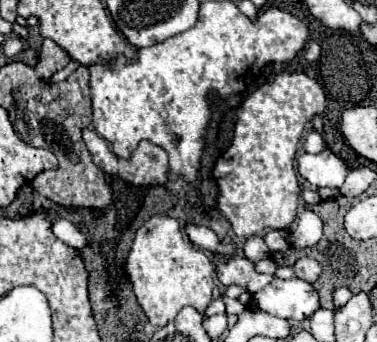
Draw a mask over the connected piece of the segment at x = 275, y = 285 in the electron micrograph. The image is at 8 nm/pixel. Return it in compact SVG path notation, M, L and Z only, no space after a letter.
M274 279L252 297L250 307L288 321L304 321L320 309L320 295L304 279Z

